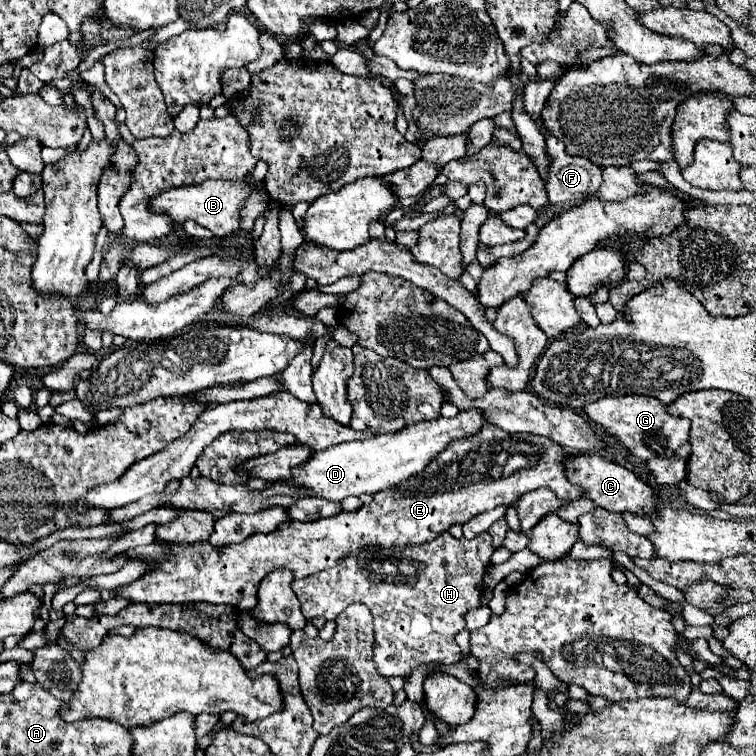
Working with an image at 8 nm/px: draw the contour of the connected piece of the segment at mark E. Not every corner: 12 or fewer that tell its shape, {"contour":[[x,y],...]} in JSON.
{"contour":[[487,424],[371,504],[221,548],[155,542],[113,594],[249,610],[367,546],[425,544],[519,494],[571,452]]}

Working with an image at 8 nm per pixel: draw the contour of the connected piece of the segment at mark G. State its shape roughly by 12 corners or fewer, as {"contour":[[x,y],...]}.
{"contour":[[653,396],[585,404],[641,460],[669,458],[691,422]]}

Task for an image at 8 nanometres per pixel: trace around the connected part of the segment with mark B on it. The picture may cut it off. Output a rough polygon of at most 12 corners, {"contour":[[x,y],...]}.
{"contour":[[205,180],[161,192],[155,212],[195,220],[215,236],[239,230],[263,182]]}

